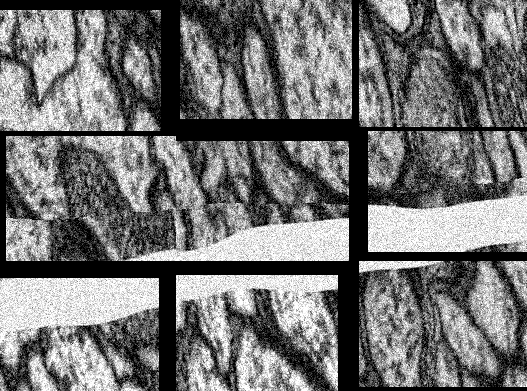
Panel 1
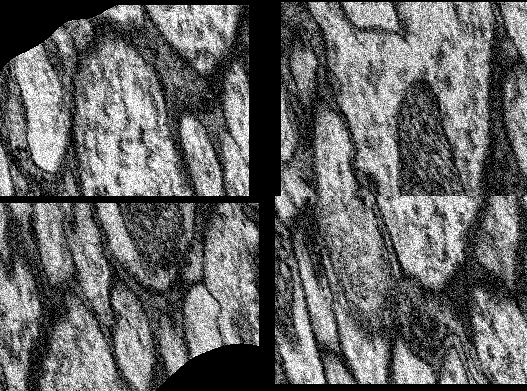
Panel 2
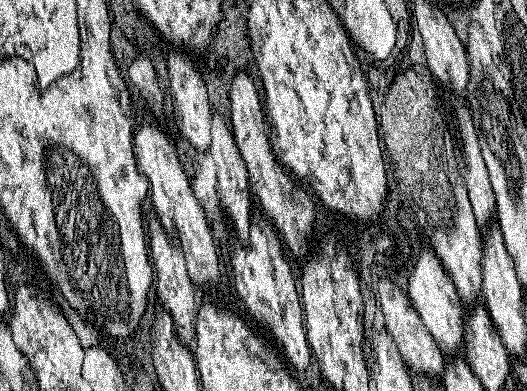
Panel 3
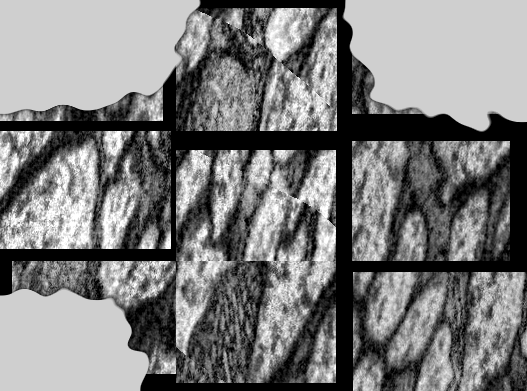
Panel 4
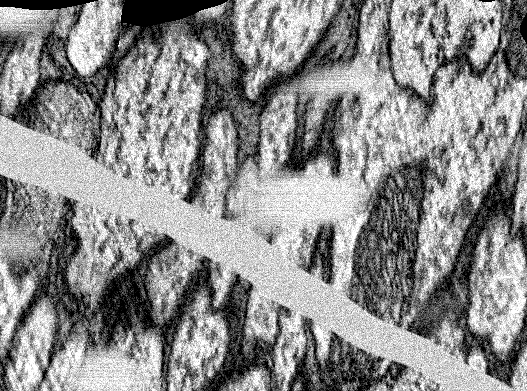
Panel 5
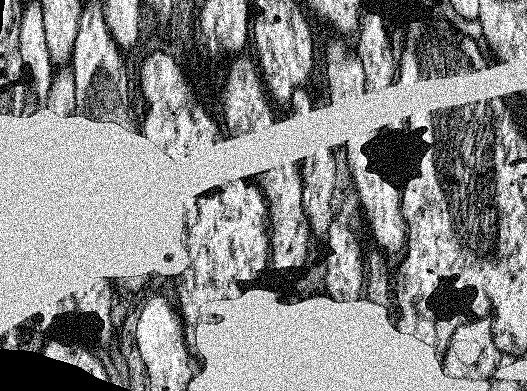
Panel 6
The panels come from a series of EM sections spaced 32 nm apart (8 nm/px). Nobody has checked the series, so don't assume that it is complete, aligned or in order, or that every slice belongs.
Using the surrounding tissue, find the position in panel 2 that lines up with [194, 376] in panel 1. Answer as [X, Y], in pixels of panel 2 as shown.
[137, 311]

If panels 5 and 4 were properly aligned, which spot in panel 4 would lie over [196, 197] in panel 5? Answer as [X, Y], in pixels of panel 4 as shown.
[184, 162]

